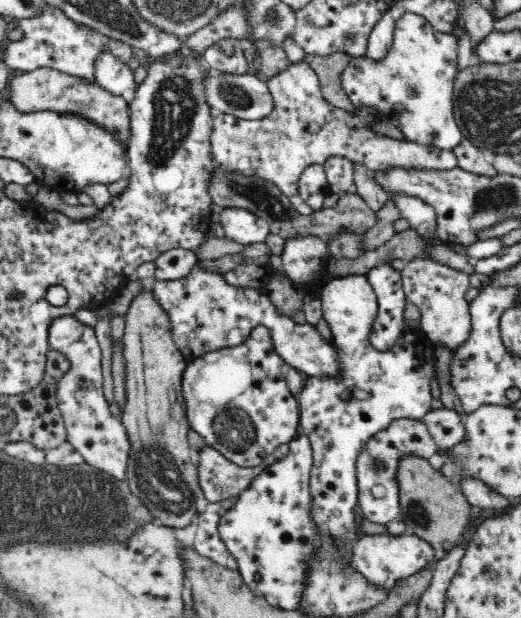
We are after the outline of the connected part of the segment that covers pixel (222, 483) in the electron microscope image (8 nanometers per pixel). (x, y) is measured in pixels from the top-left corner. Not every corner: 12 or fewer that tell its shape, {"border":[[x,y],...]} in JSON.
{"border":[[282,444],[256,468],[242,468],[206,446],[196,458],[200,488],[210,504],[240,498],[274,462]]}

